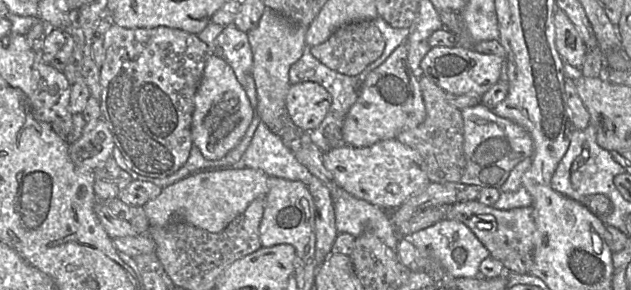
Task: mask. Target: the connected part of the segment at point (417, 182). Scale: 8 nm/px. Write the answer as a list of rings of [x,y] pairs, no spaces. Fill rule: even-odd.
[[[397,138],[378,141],[361,148],[344,143],[323,153],[323,163],[338,186],[354,197],[385,211],[398,208],[410,197],[421,192],[430,182],[420,154]]]

